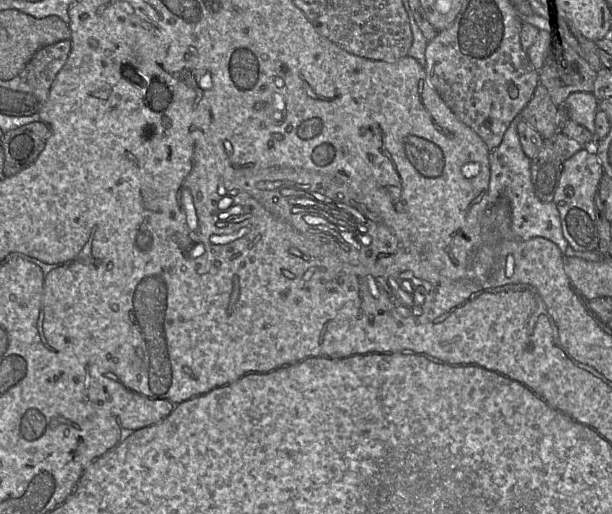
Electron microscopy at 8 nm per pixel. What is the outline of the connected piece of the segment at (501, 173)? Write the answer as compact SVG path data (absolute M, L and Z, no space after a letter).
M519 115L511 122L510 126L506 130L503 140L500 145L494 150L490 151L490 181L487 192L487 202L490 206L493 204L500 195L506 195L511 201L512 207L512 218L511 218L511 226L512 231L522 237L522 238L534 238L534 237L543 237L546 238L560 249L560 252L563 255L569 245L566 239L563 236L561 221L558 209L554 202L542 202L534 192L534 187L531 180L531 170L530 170L530 160L524 151L522 150L518 132L517 125L521 118Z

